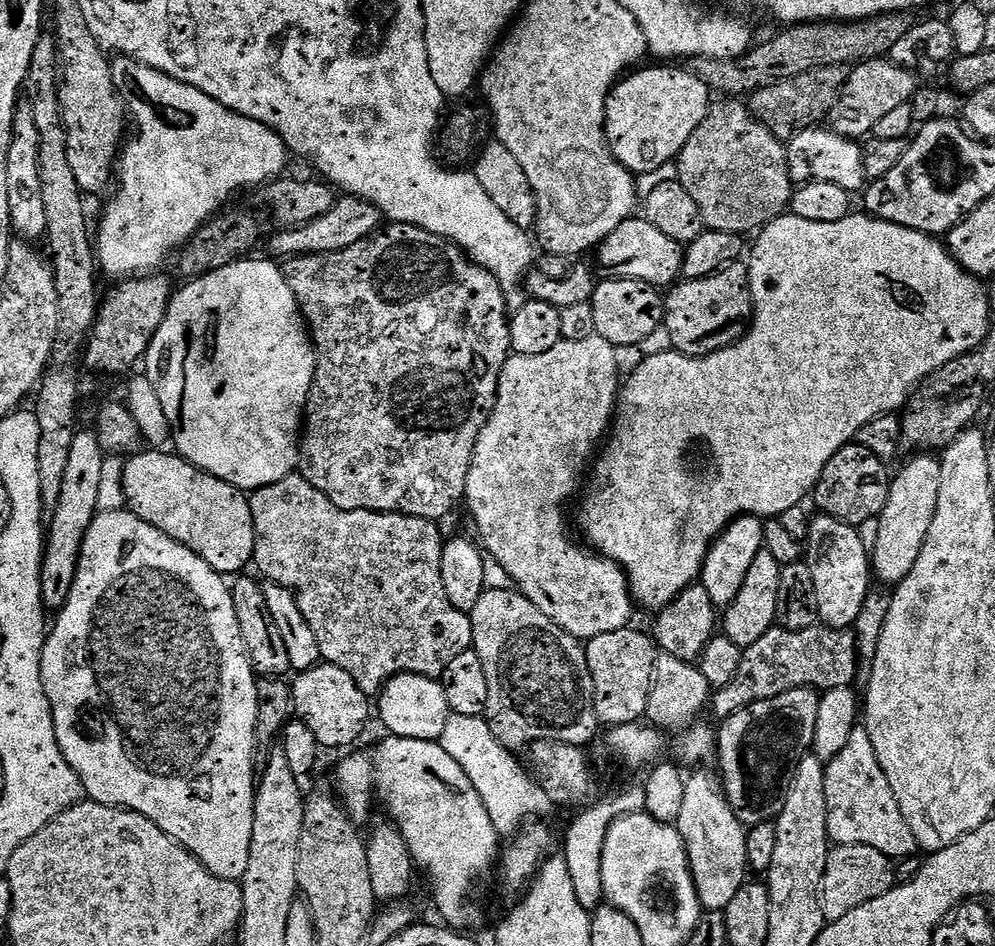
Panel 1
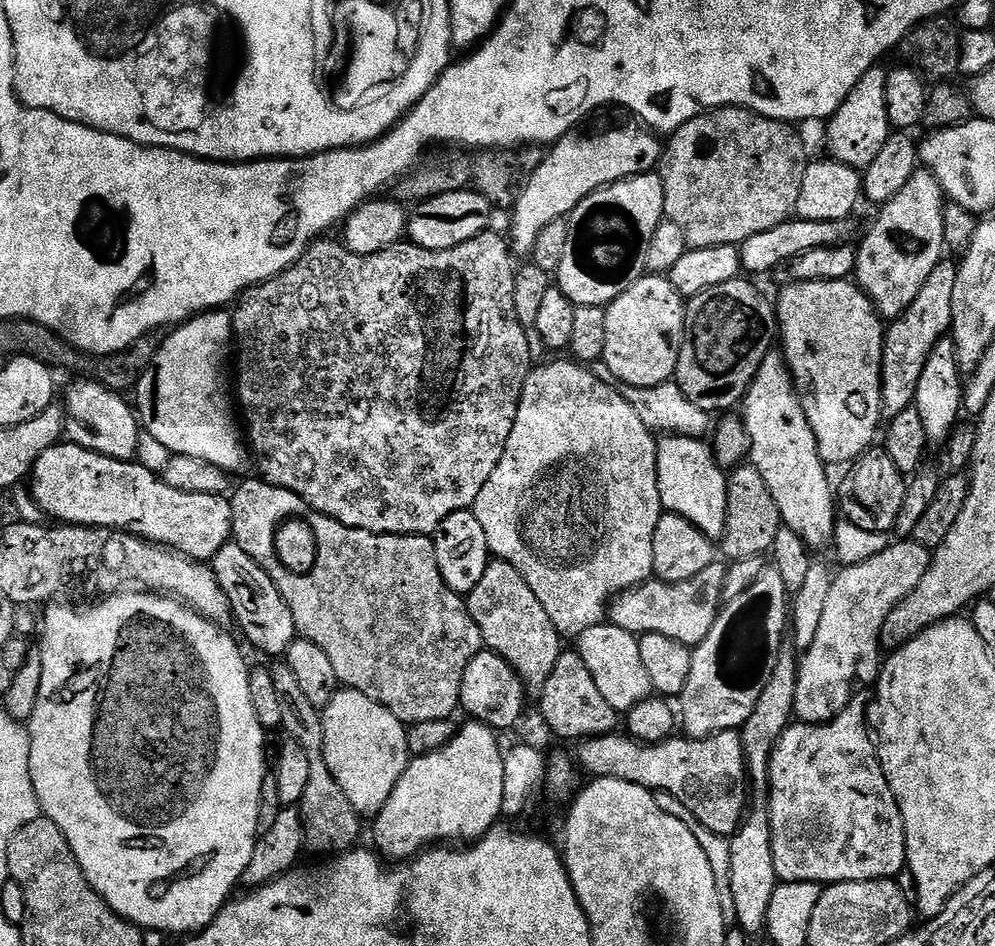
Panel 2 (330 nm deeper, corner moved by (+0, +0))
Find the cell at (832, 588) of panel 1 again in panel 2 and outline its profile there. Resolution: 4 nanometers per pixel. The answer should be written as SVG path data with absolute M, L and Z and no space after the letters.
M769 354L758 366L758 374L748 387L748 392L742 401L742 419L748 435L748 451L750 462L762 474L766 486L770 486L770 494L774 494L774 502L778 502L778 510L783 527L794 530L808 543L809 549L827 549L832 543L832 535L838 519L838 500L834 495L834 484L828 481L829 469L824 459L820 457L818 442L814 438L814 430L804 413L804 404L796 390L796 381L788 369L788 362L780 354Z

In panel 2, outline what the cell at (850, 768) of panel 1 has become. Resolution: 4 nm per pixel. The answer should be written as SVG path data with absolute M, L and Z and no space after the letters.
M853 698L833 720L827 724L793 723L781 734L769 758L768 786L769 826L772 831L774 870L780 882L814 882L821 886L841 884L842 882L862 882L863 880L890 880L896 878L906 868L906 834L898 802L886 782L886 774L880 765L880 753L877 741L868 733L868 724L864 721L864 704L860 698Z

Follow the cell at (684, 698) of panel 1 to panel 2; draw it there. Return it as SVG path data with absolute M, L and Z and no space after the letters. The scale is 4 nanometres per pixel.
M610 622L590 626L575 641L575 651L580 653L582 662L586 662L586 670L594 677L602 698L610 702L610 706L618 714L627 714L638 702L653 695L650 674L646 674L646 666L642 664L642 650L635 632L627 632Z

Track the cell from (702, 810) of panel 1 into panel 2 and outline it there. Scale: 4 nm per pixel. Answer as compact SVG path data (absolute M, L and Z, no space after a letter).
M766 566L746 594L721 607L710 634L695 645L684 692L678 698L678 716L691 739L703 740L716 732L739 729L754 714L762 690L774 670L780 645L785 643L790 620L790 596L786 582L774 566Z

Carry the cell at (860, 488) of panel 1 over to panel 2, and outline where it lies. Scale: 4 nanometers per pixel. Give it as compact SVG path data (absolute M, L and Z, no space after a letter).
M873 446L847 469L844 481L838 484L838 508L843 519L862 526L862 530L891 533L896 527L902 498L906 498L908 484L904 473L894 466L894 458L883 447Z

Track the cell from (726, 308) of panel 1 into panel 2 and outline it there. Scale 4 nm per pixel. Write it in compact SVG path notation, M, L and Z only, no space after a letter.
M737 278L730 282L722 282L722 286L710 286L710 290L702 290L702 294L691 297L684 309L684 341L680 343L680 357L676 367L674 381L686 394L690 402L698 409L711 414L727 413L743 401L748 387L758 374L758 366L773 351L772 339L778 336L778 321L773 301L767 300L754 285L751 279Z

